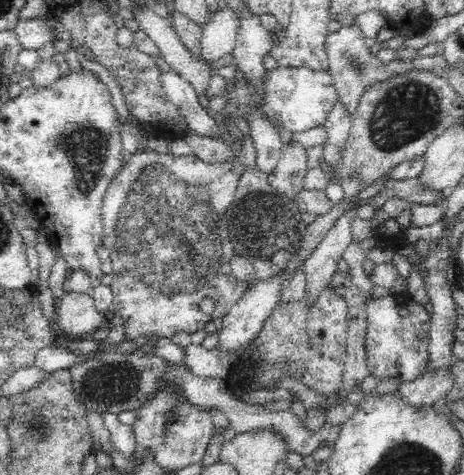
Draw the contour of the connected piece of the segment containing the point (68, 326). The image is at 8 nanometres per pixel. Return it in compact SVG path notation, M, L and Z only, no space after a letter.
M65 292L58 300L55 300L55 327L56 332L67 338L88 338L94 331L103 326L104 319L107 315L96 309L94 300L87 294L75 292Z

